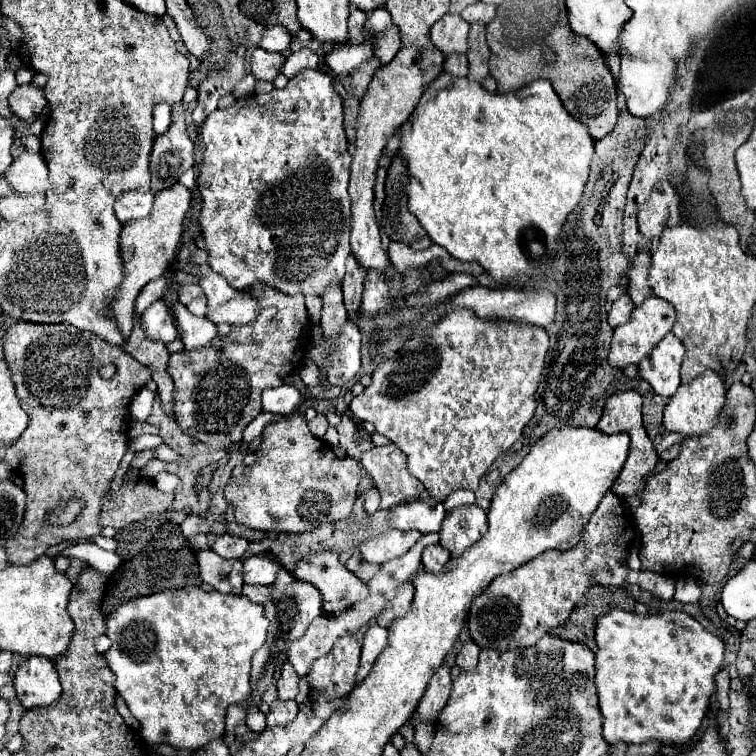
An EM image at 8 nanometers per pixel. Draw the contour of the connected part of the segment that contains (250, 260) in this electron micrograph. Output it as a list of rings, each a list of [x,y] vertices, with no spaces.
[[[301,70],[297,76],[293,76],[283,90],[273,88],[269,94],[253,94],[249,98],[239,100],[239,104],[229,106],[225,110],[215,110],[207,116],[203,128],[203,142],[205,142],[205,152],[203,152],[203,162],[199,168],[199,178],[197,186],[203,198],[201,214],[199,214],[199,226],[203,230],[205,238],[205,250],[209,254],[209,266],[217,272],[223,274],[225,280],[229,282],[231,288],[235,290],[245,290],[255,282],[265,282],[285,294],[321,294],[329,284],[341,282],[345,274],[345,260],[351,254],[349,248],[349,228],[351,228],[351,212],[349,212],[349,194],[347,194],[347,184],[349,184],[349,166],[351,166],[351,154],[347,152],[347,138],[345,138],[345,128],[343,128],[343,110],[341,110],[341,98],[335,92],[331,84],[331,76],[319,70]]]

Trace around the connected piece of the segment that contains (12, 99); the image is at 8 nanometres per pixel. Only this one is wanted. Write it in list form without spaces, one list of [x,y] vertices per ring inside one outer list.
[[[23,84],[23,86],[17,86],[11,96],[7,98],[9,100],[9,110],[21,120],[21,122],[35,122],[41,114],[41,110],[45,108],[47,100],[43,96],[43,92],[39,88],[35,88],[33,84]]]

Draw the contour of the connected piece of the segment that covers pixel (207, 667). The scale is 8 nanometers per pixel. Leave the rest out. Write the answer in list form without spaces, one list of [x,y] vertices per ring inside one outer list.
[[[185,586],[177,590],[163,590],[151,596],[141,596],[135,600],[129,600],[121,604],[115,612],[107,616],[107,638],[111,640],[111,648],[103,654],[105,660],[109,662],[109,668],[115,672],[115,688],[119,696],[127,702],[131,714],[139,720],[141,724],[141,736],[147,744],[169,744],[173,748],[187,748],[187,750],[199,750],[207,742],[221,738],[225,734],[225,716],[227,708],[231,704],[247,704],[251,698],[251,686],[249,686],[249,674],[251,674],[251,658],[253,654],[263,646],[265,636],[267,636],[267,618],[263,616],[263,606],[251,602],[247,596],[231,596],[231,594],[221,594],[221,592],[203,592],[199,586]]]

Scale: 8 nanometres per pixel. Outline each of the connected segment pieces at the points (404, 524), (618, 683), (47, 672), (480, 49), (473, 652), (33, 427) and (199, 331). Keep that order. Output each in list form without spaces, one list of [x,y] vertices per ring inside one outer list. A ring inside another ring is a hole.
[[[417,498],[389,510],[387,526],[399,530],[419,530],[421,534],[437,532],[445,518],[445,506],[437,498]]]
[[[613,608],[597,620],[595,642],[599,646],[595,654],[595,686],[603,714],[603,738],[607,744],[643,744],[647,740],[685,744],[699,730],[709,708],[709,698],[715,692],[715,674],[721,670],[723,662],[725,644],[719,636],[709,634],[685,612],[643,616]]]
[[[31,656],[23,662],[13,678],[15,692],[23,708],[39,708],[55,702],[61,696],[57,670],[49,658]]]
[[[479,22],[471,24],[469,30],[469,48],[467,48],[467,58],[469,58],[469,80],[483,82],[483,78],[489,74],[487,62],[489,62],[489,46],[485,40],[485,26]]]
[[[467,640],[459,650],[455,662],[461,670],[473,670],[477,666],[477,656],[479,656],[479,646],[473,640]]]
[[[15,322],[3,336],[5,362],[13,374],[13,384],[21,408],[29,416],[29,426],[19,440],[11,444],[11,458],[15,468],[23,474],[23,490],[27,494],[27,510],[17,534],[7,542],[7,558],[11,564],[31,564],[45,554],[49,546],[71,540],[89,540],[101,532],[97,516],[101,512],[101,498],[105,488],[113,480],[121,458],[127,452],[127,414],[131,398],[151,380],[151,368],[137,362],[121,346],[113,346],[95,334],[77,330],[71,324],[29,324]],[[103,364],[115,364],[117,372],[113,378],[103,380],[99,368]],[[69,500],[81,500],[83,512],[71,524],[63,528],[47,522],[47,516]]]
[[[179,300],[171,304],[171,312],[177,318],[177,332],[187,350],[209,346],[217,338],[217,326],[207,318],[191,314]]]

